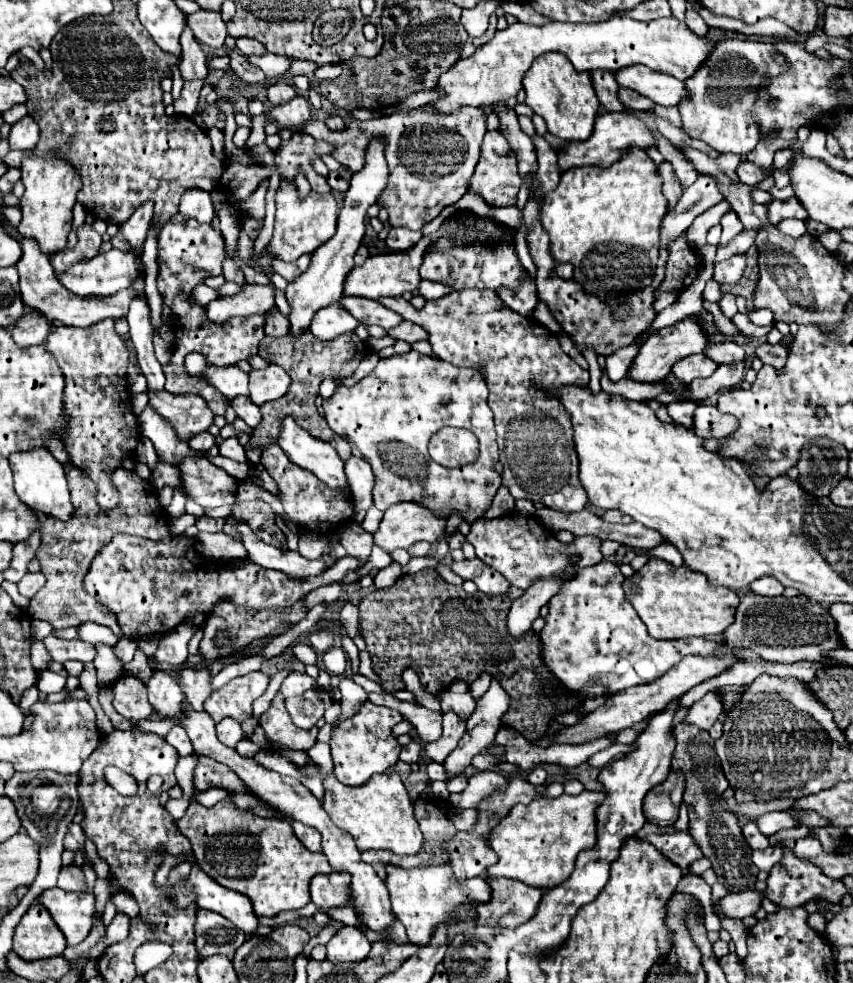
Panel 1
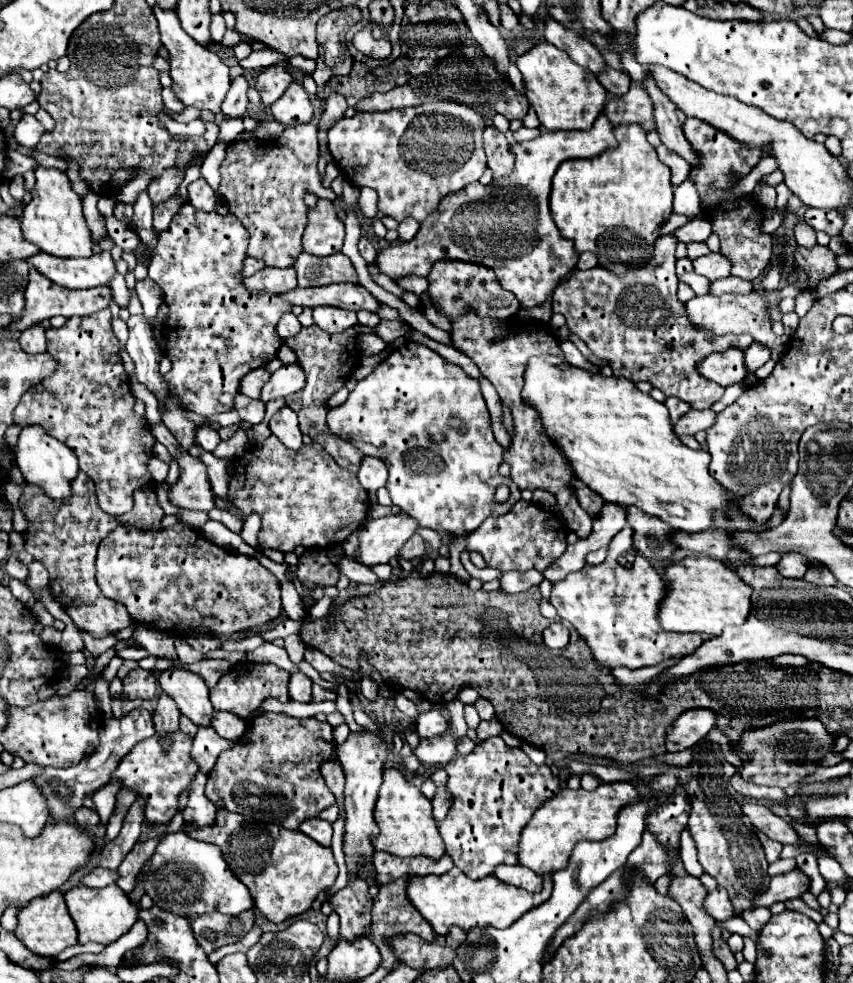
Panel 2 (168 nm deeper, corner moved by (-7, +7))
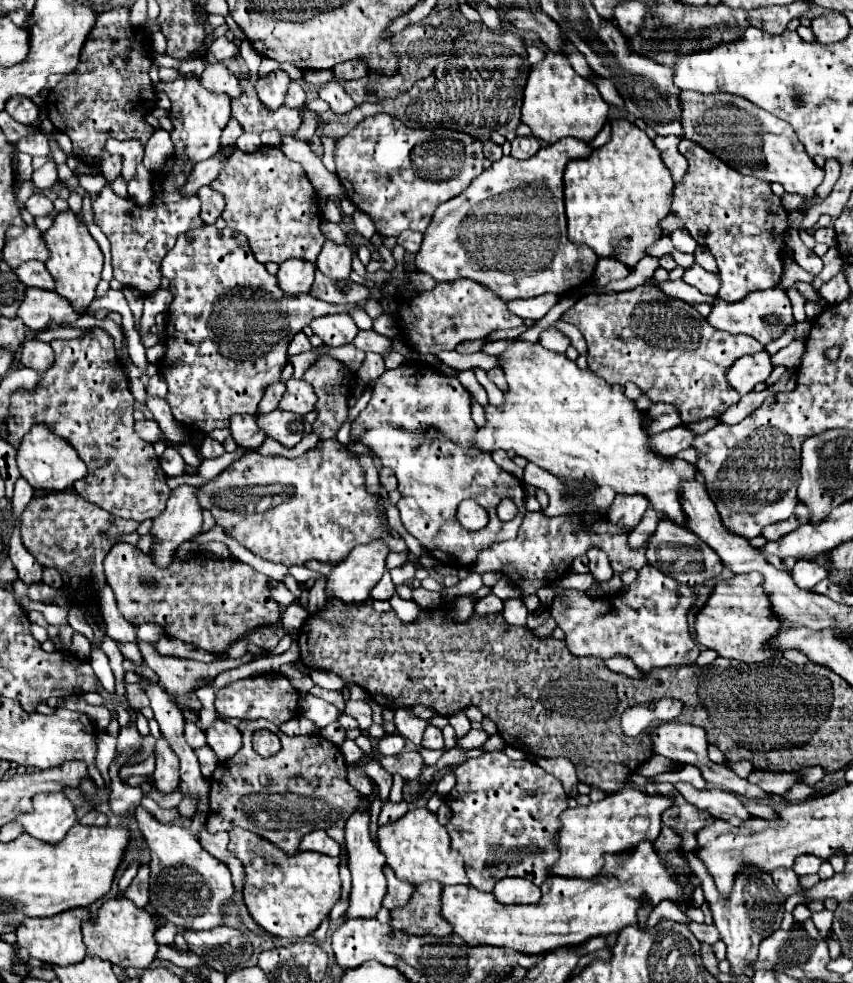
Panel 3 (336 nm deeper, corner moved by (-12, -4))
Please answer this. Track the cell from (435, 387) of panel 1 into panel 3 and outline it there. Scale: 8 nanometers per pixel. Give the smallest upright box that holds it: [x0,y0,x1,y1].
[352,365,526,567]

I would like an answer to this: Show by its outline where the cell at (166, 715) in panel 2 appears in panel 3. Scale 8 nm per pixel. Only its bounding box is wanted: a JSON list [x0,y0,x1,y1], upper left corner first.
[154,737,180,795]

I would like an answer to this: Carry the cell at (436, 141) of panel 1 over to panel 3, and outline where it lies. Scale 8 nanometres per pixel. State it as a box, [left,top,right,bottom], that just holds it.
[336,113,482,237]

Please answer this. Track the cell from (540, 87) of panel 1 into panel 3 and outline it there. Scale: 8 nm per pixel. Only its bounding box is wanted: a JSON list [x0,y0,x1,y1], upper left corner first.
[520,51,608,143]

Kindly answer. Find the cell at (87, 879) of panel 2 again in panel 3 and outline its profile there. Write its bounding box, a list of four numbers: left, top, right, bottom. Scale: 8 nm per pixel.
[126,865,148,907]

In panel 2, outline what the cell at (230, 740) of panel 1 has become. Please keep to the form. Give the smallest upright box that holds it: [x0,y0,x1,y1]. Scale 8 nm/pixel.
[213,712,247,742]

